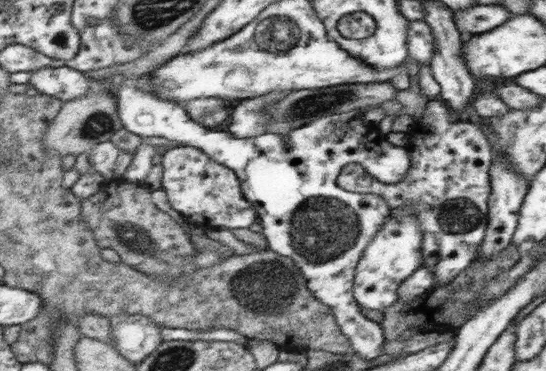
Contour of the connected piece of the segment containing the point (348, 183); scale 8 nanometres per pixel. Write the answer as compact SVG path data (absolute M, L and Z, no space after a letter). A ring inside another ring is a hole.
M439 98L436 100L428 101L426 104L426 108L424 108L424 114L422 114L422 118L419 120L415 120L414 124L410 126L410 129L407 132L404 132L407 143L406 148L408 151L412 152L412 164L411 171L408 172L407 176L404 176L403 180L400 180L398 184L383 184L377 178L374 178L366 169L362 168L360 164L348 164L343 170L340 171L340 176L338 178L338 184L343 188L346 188L348 192L368 192L380 196L386 196L386 202L388 202L388 206L390 206L389 212L394 211L394 209L402 209L402 207L406 207L406 205L414 205L418 212L416 212L416 217L420 219L420 229L424 231L424 236L422 236L423 240L423 248L422 248L422 266L428 267L428 269L432 269L434 271L434 284L432 284L432 289L436 286L444 286L446 283L452 282L452 279L458 278L460 274L467 267L470 267L474 261L474 258L478 256L478 252L480 249L480 244L483 244L484 238L487 236L487 227L488 227L488 212L490 211L490 198L491 198L491 161L494 159L494 152L492 152L490 140L488 140L487 136L484 135L484 131L482 131L481 125L476 124L476 120L472 121L469 117L466 119L461 119L460 116L455 116L451 109Z

